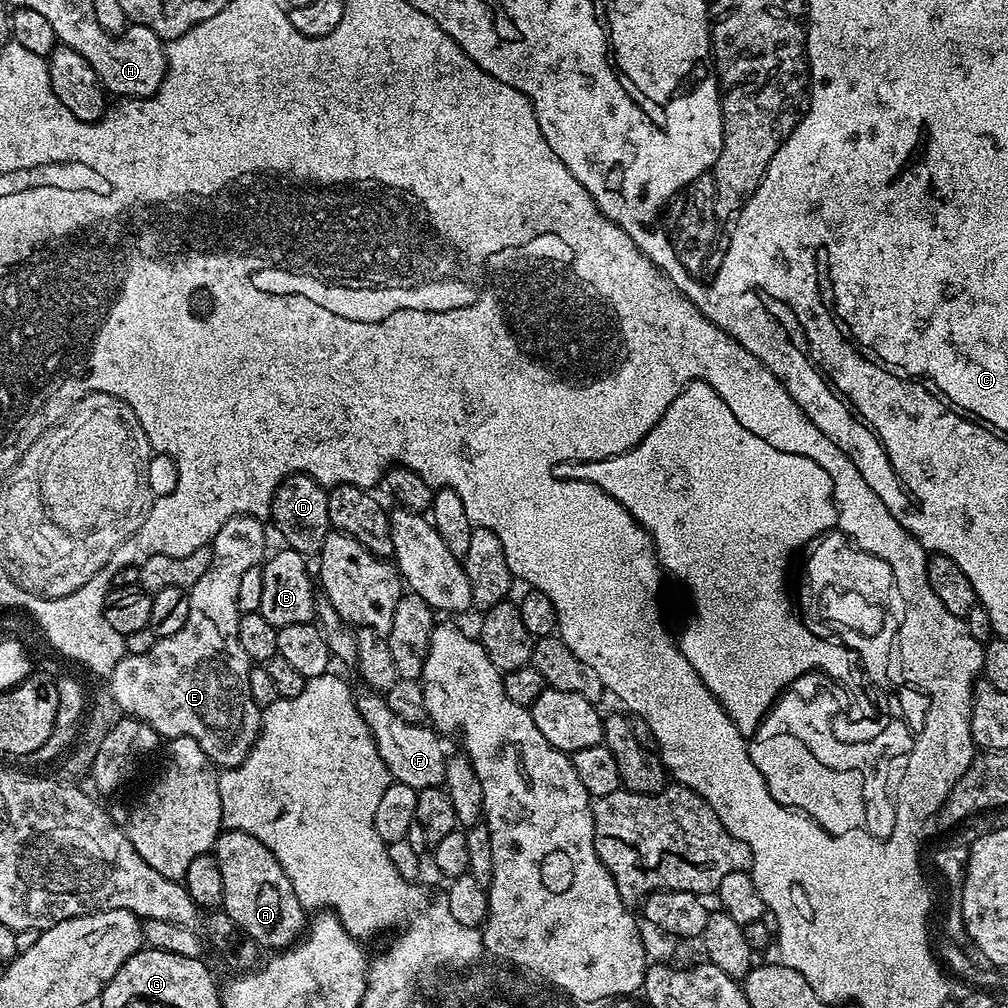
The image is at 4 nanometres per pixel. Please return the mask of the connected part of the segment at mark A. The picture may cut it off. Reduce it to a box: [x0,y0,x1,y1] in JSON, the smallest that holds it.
[214,830,306,950]

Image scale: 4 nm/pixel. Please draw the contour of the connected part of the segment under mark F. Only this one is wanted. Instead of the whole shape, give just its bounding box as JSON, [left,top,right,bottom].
[356,690,449,789]

